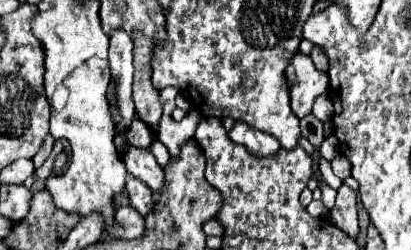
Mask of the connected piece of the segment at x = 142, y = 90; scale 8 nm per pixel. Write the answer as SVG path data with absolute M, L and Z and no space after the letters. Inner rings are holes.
M134 33L132 35L132 41L134 41L134 105L136 105L136 115L138 119L142 119L150 131L154 133L154 139L156 139L156 133L158 133L158 123L160 123L160 117L162 117L162 103L160 103L160 89L156 89L152 85L152 71L150 71L150 59L152 59L152 43L140 35L140 33Z

